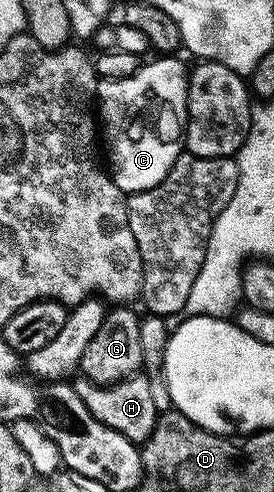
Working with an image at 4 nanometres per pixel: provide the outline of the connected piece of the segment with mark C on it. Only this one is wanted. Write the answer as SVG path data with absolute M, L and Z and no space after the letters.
M151 60L145 61L140 69L134 71L130 76L125 78L105 78L97 81L96 98L98 99L98 118L102 123L102 138L108 141L108 162L112 183L120 189L125 196L137 194L143 190L154 188L158 184L162 184L162 180L166 180L166 176L170 172L170 168L174 168L174 164L178 160L178 156L182 153L182 143L184 141L184 124L188 120L188 76L190 70L185 66L155 66Z

